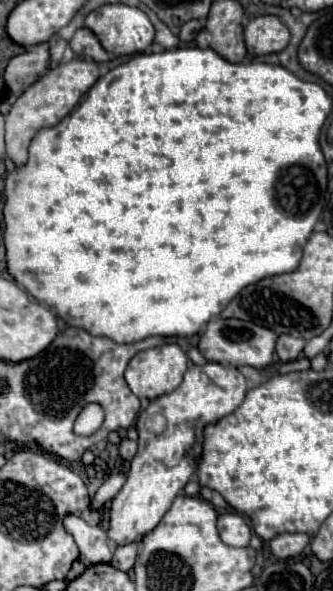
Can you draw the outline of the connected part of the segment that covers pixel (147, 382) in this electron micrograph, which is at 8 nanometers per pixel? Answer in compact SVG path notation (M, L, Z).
M177 344L139 352L125 370L131 392L139 398L155 400L179 386L187 370L187 356Z

